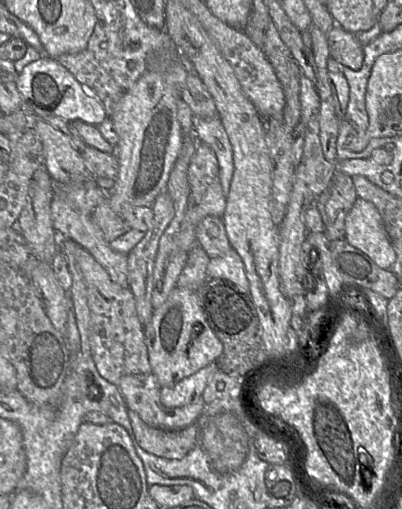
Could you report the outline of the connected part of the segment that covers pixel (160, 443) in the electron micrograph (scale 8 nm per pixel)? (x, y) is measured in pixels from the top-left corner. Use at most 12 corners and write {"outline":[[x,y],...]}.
{"outline":[[129,409],[138,444],[179,460],[194,447],[197,421],[179,430],[147,425]]}

